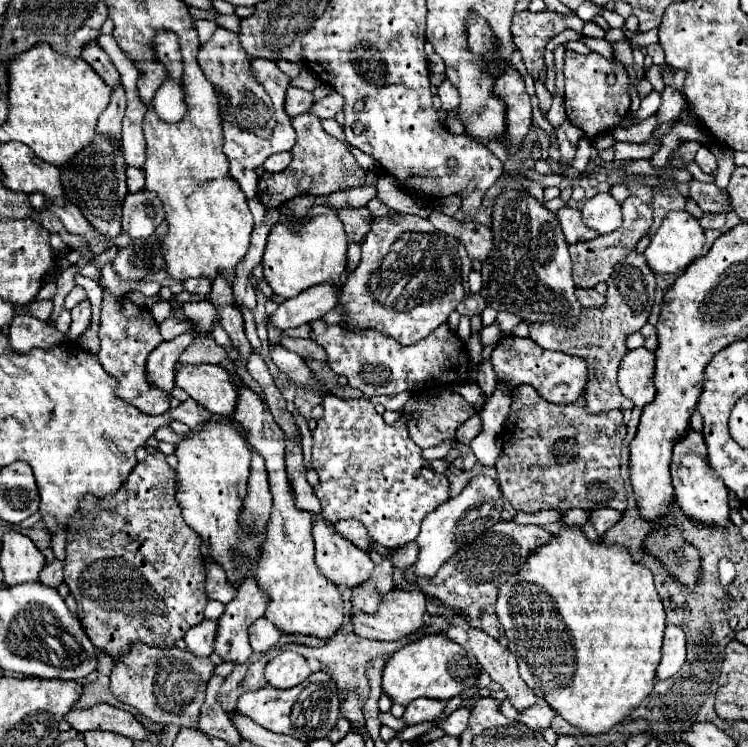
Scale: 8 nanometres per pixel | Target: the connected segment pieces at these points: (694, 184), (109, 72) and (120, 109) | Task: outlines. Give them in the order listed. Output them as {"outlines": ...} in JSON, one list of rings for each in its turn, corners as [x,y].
{"outlines":[[[[698,180],[690,182],[690,198],[700,206],[704,214],[728,214],[732,206],[728,204],[728,192],[716,184],[704,184]]],[[[90,40],[88,44],[84,44],[82,58],[100,74],[100,78],[102,78],[110,88],[114,88],[114,86],[120,82],[120,76],[118,76],[116,68],[112,66],[112,60],[110,60],[108,54],[100,48],[98,40]]],[[[118,84],[114,90],[112,90],[112,96],[110,96],[110,104],[106,106],[106,110],[100,114],[98,118],[98,126],[96,126],[96,132],[100,134],[108,134],[112,138],[120,138],[120,124],[122,124],[122,118],[124,118],[124,110],[126,110],[126,94],[124,94],[124,88],[122,84]]]]}

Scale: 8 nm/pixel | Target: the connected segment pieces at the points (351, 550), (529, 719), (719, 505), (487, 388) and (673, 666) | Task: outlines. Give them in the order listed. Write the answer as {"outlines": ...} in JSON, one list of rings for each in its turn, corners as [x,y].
{"outlines":[[[[320,514],[312,518],[312,536],[316,544],[316,566],[328,580],[354,588],[372,576],[374,564],[368,552],[340,536]]],[[[538,700],[534,706],[530,706],[528,710],[520,712],[520,720],[532,730],[548,728],[554,716],[556,716],[556,710],[546,700]]],[[[690,428],[680,438],[680,444],[676,444],[676,448],[674,448],[670,474],[672,474],[674,494],[690,518],[694,518],[702,524],[718,524],[718,526],[724,526],[730,522],[730,518],[728,518],[728,514],[730,514],[728,488],[724,486],[724,482],[720,480],[720,476],[712,470],[712,466],[708,462],[708,450],[706,450],[702,432],[696,432]]],[[[490,360],[478,364],[476,384],[484,390],[486,396],[490,396],[494,392],[494,388],[496,388],[496,374],[494,374],[494,368],[492,368],[492,362]]],[[[666,624],[662,660],[658,664],[656,678],[658,680],[672,678],[680,670],[684,660],[686,660],[686,638],[684,638],[684,632],[674,624]]]]}

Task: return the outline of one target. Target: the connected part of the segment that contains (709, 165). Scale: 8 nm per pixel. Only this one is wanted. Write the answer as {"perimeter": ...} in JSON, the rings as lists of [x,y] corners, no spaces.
{"perimeter":[[[700,146],[700,148],[698,148],[694,162],[696,162],[696,164],[700,166],[700,170],[706,172],[706,174],[714,174],[714,172],[716,172],[716,158],[714,158],[714,154],[712,154],[706,146]]]}

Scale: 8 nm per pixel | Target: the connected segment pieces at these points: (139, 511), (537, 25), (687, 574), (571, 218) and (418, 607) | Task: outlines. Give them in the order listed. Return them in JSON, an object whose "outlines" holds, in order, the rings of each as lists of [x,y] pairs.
{"outlines":[[[[154,452],[154,454],[148,454],[142,462],[138,462],[132,470],[132,474],[124,480],[124,484],[104,496],[104,498],[90,498],[90,496],[84,496],[80,500],[80,508],[78,508],[78,516],[72,516],[66,524],[66,558],[64,558],[64,582],[68,584],[72,596],[76,598],[78,602],[78,618],[80,622],[84,624],[84,630],[88,634],[88,638],[92,640],[92,644],[100,650],[100,652],[106,652],[110,654],[112,658],[118,658],[122,656],[130,644],[134,642],[144,642],[144,644],[152,644],[152,646],[160,646],[160,648],[170,648],[174,646],[176,640],[180,640],[188,628],[200,624],[204,620],[204,608],[206,608],[206,602],[208,602],[208,596],[206,596],[206,590],[204,590],[204,558],[200,554],[200,536],[188,528],[188,524],[184,522],[182,518],[182,512],[180,512],[180,506],[176,504],[176,498],[174,498],[174,492],[176,492],[176,472],[166,464],[164,460],[164,454],[162,452]]],[[[528,10],[516,12],[512,18],[512,38],[516,50],[520,50],[524,66],[534,82],[546,80],[546,64],[544,64],[544,46],[550,38],[558,36],[564,28],[574,28],[582,32],[584,22],[572,16],[558,16],[554,12],[540,12],[532,14]]],[[[660,530],[646,540],[646,552],[660,558],[660,562],[672,572],[676,580],[692,588],[700,574],[700,558],[696,548],[684,544],[680,530]]],[[[562,208],[556,212],[558,220],[560,220],[560,226],[562,226],[562,232],[566,236],[566,242],[568,244],[574,244],[574,242],[580,242],[580,240],[592,240],[598,236],[596,230],[588,228],[584,222],[582,222],[582,212],[578,208]]],[[[392,590],[386,592],[378,604],[378,610],[374,614],[366,612],[354,612],[350,618],[352,632],[362,638],[372,638],[372,640],[400,640],[424,624],[424,614],[426,614],[426,596],[420,590]]]]}

